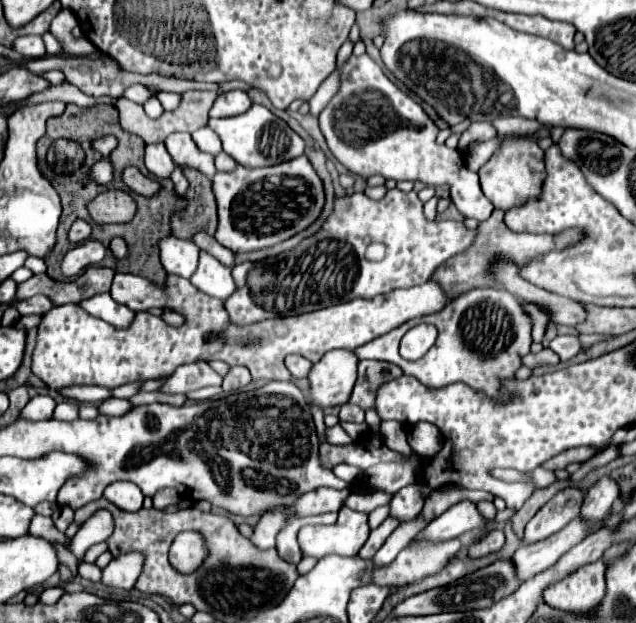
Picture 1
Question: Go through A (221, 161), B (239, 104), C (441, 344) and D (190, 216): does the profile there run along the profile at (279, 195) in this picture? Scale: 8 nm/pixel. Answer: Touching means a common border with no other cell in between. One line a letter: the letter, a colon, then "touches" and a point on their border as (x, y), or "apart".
A: touches (228, 171)
B: apart
C: apart
D: touches (216, 204)

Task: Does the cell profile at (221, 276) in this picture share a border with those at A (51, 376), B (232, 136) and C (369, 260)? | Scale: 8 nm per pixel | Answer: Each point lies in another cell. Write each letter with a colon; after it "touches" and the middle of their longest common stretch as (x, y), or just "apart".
A: touches (205, 292)
B: apart
C: touches (235, 285)

